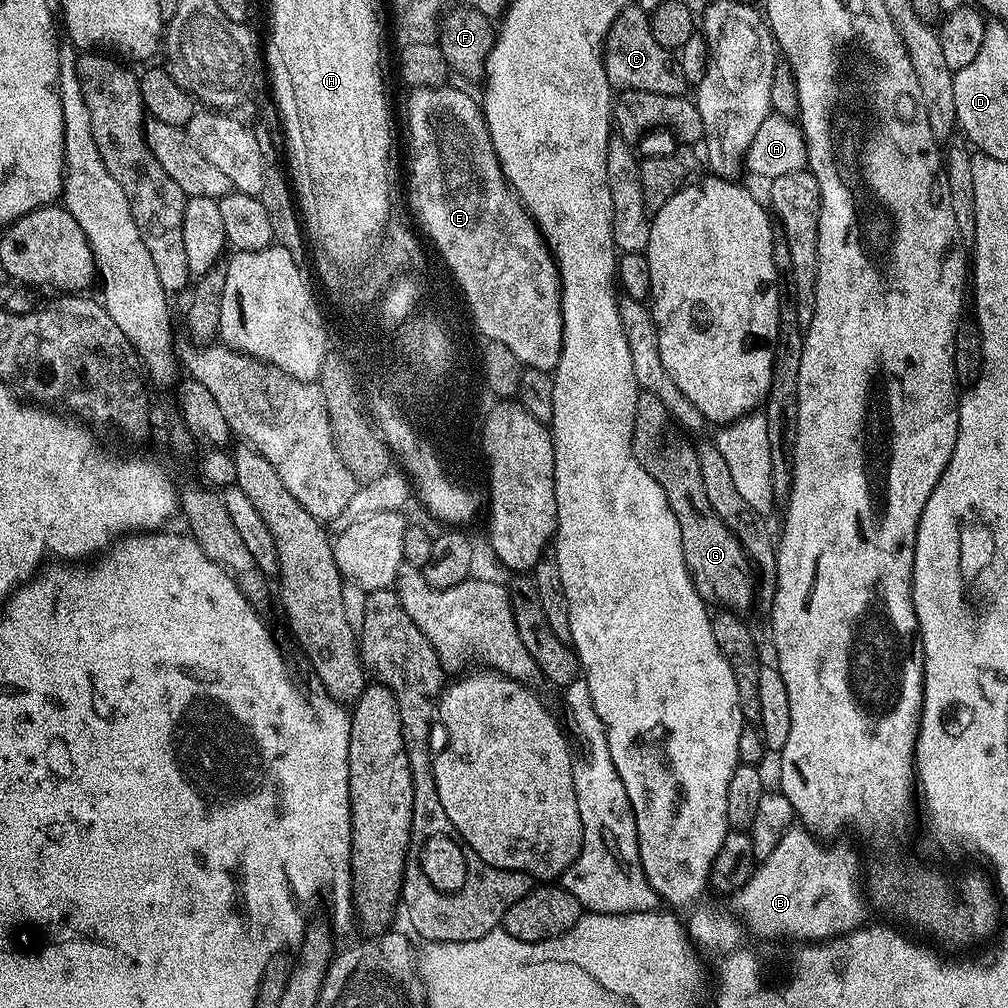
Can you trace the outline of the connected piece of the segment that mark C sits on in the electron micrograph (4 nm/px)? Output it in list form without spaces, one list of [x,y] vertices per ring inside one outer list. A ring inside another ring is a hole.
[[[634,2],[618,14],[604,40],[604,65],[606,78],[613,89],[646,90],[650,94],[683,96],[689,82],[683,76],[679,59],[669,49],[658,46],[649,13]]]

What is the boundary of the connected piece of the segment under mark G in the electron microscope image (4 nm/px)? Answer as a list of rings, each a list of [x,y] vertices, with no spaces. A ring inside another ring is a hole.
[[[691,443],[670,445],[650,464],[650,471],[652,477],[662,486],[678,518],[682,550],[696,593],[709,605],[741,614],[747,613],[752,600],[754,604],[758,596],[754,565],[745,554],[738,538],[734,538],[734,534],[718,518],[718,514],[714,514],[710,498],[706,498],[695,447]]]

